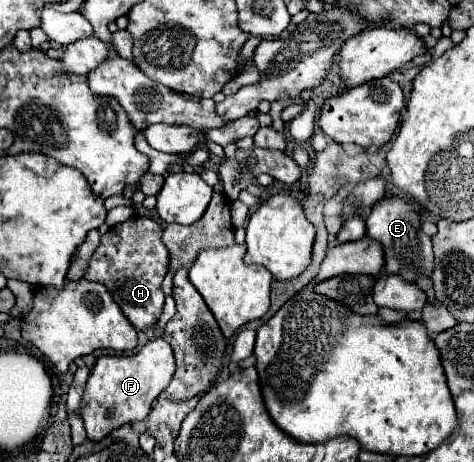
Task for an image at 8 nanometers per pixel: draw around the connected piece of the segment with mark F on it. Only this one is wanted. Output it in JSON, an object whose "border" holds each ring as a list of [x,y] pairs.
{"border":[[[153,339],[135,355],[103,355],[97,359],[81,399],[81,417],[91,441],[101,441],[121,425],[141,421],[149,415],[151,403],[169,385],[175,373],[173,349],[165,339]]]}

